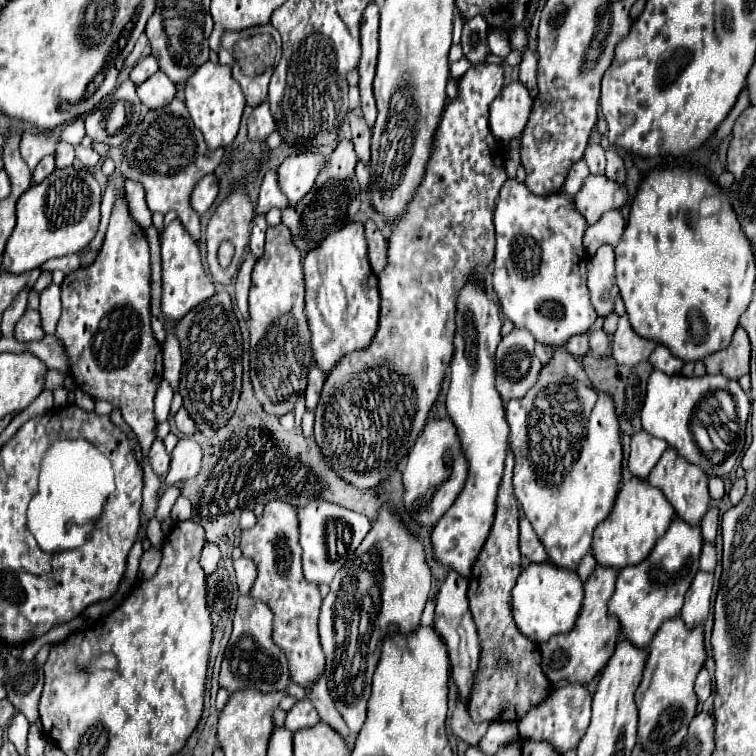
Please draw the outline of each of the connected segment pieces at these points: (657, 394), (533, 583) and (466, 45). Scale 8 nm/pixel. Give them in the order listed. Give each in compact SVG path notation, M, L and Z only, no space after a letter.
M653 372L649 376L649 382L647 382L647 398L645 398L645 404L643 404L643 410L641 410L641 422L643 422L643 430L653 434L655 438L661 438L665 440L671 448L675 448L683 458L687 458L689 462L701 466L705 472L713 474L713 476L725 476L731 472L731 468L735 466L735 460L739 456L739 450L733 452L733 456L725 458L723 462L715 464L711 458L707 458L701 448L697 446L695 438L693 438L693 432L691 432L691 416L693 416L693 410L695 406L699 404L699 400L703 396L707 396L709 392L715 392L715 390L727 390L729 386L729 378L725 376L701 376L701 378L687 378L683 374L675 374L675 376L667 376L667 374L661 374L661 372Z
M551 562L529 564L517 578L513 586L513 618L517 628L531 638L533 642L541 644L547 642L555 634L565 634L573 628L577 614L583 602L583 582L577 572L553 566Z
M471 18L469 22L465 22L461 46L463 46L463 56L471 62L471 66L477 66L491 56L487 36L489 36L489 26L485 26L483 18Z

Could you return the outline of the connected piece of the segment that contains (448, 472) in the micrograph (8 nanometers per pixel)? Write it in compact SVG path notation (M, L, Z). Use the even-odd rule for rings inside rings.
M449 418L427 422L421 436L409 450L407 466L403 470L403 486L405 486L403 506L407 514L415 522L433 528L437 520L453 506L455 498L463 490L465 480L467 480L467 460L461 452L461 444L453 422Z

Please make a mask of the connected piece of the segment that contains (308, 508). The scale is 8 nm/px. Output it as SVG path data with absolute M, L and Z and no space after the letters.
M315 498L309 500L305 506L297 508L299 514L299 544L303 548L303 572L309 582L315 584L329 584L333 576L343 568L349 556L357 550L363 542L367 532L371 530L371 522L367 516L337 506L333 502Z

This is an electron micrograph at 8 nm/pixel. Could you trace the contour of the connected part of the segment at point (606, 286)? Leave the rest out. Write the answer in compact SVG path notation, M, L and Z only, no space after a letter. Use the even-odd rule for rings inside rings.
M603 244L597 254L591 258L587 266L589 272L589 294L591 306L595 308L597 316L605 318L613 312L615 298L619 296L619 288L615 284L615 250L609 244Z

